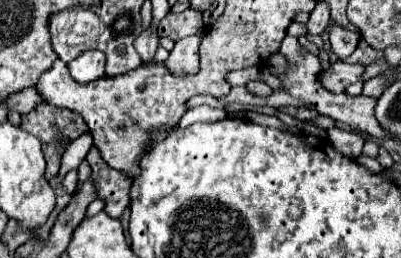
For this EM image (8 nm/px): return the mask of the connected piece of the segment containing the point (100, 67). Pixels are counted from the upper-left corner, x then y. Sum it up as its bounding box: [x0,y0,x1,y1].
[69,49,105,83]

